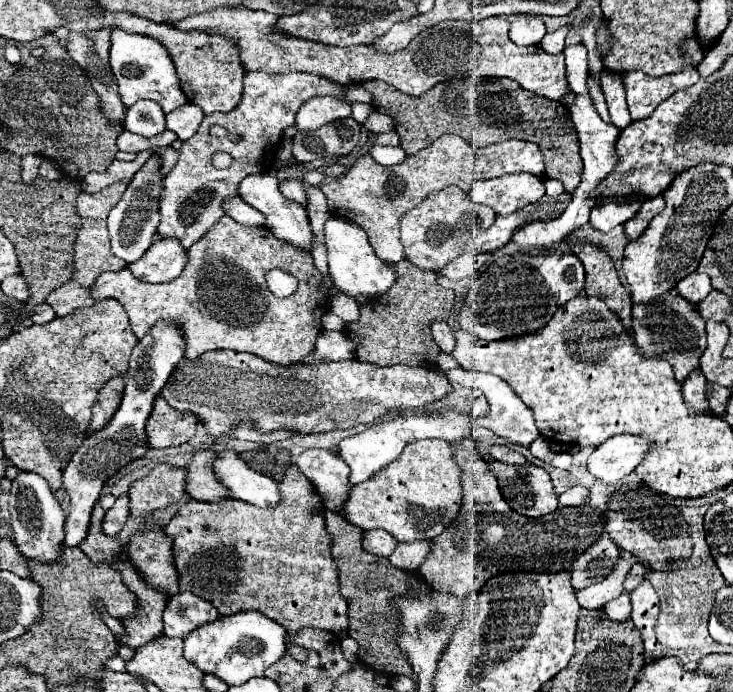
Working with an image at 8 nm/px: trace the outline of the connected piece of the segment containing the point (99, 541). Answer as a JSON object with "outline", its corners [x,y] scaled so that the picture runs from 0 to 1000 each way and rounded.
{"outline":[[[150,712],[136,718],[136,724],[131,727],[131,736],[126,736],[126,753],[123,753],[123,762],[120,762],[120,776],[109,785],[109,793],[128,814],[142,814],[142,811],[150,814],[158,805],[164,805],[164,785],[161,785],[161,779],[150,779],[136,764],[142,741],[156,730],[156,724],[158,724],[158,718],[150,715]]]}

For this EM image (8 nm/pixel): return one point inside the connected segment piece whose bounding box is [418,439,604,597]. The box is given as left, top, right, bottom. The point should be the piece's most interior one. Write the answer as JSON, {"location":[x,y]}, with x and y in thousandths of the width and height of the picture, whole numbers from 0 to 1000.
{"location":[664,777]}

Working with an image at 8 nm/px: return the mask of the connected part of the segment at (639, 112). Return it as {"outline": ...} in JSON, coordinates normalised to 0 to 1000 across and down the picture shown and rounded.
{"outline":[[[947,56],[933,59],[930,68],[933,68],[933,77],[941,85],[941,91],[925,105],[903,108],[903,111],[887,111],[887,108],[870,105],[870,103],[851,105],[849,117],[851,117],[851,126],[854,126],[857,160],[859,160],[859,169],[865,175],[884,169],[900,146],[906,146],[909,140],[914,140],[917,134],[922,134],[928,129],[936,129],[936,126],[947,123],[955,114],[955,108],[950,103],[952,91],[960,82],[955,77],[955,68],[950,65]]]}

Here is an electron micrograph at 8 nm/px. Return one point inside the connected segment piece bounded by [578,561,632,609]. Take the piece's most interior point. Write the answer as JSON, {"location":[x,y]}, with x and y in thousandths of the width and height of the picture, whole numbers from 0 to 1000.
{"location":[813,863]}

